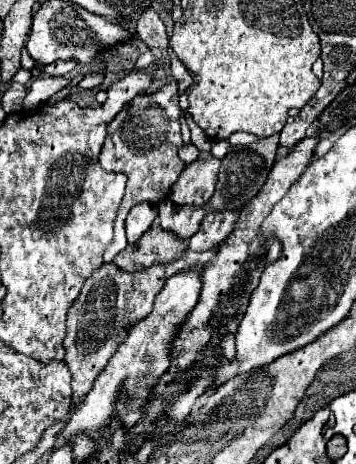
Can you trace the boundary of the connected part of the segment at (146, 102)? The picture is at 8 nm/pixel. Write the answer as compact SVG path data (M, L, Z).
M172 80L160 86L154 94L134 96L134 100L128 102L108 124L106 140L100 152L100 166L108 172L124 172L128 176L128 184L114 222L114 240L104 252L104 262L112 262L112 258L128 246L124 220L130 208L140 202L162 202L168 198L172 184L180 178L180 172L184 170L184 162L178 156L178 150L182 148L180 114L182 110L178 106L178 80Z

